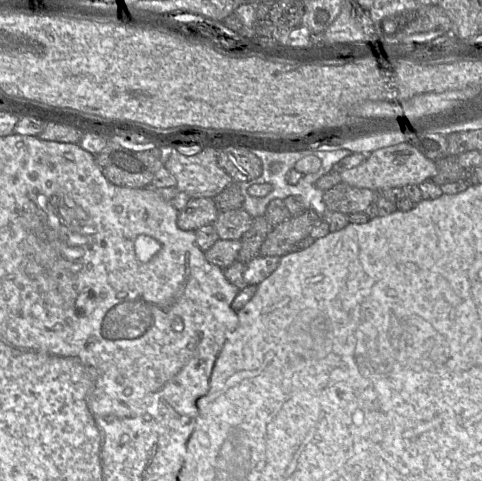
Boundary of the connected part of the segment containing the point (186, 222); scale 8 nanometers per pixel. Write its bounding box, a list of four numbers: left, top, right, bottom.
[177,197,218,231]

